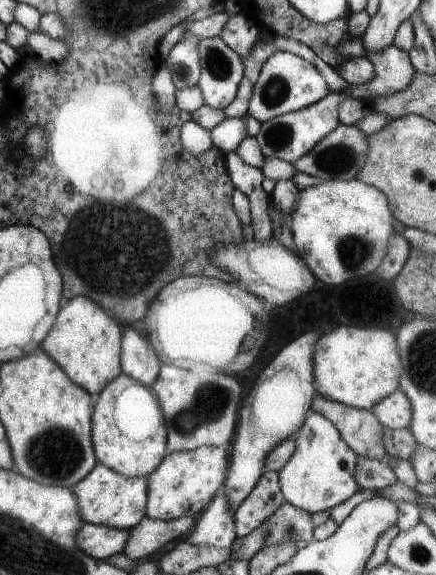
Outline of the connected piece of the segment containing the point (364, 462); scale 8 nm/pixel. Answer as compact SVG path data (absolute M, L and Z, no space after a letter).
M357 456L357 468L355 468L355 480L361 489L380 490L389 488L398 482L395 472L388 462Z

